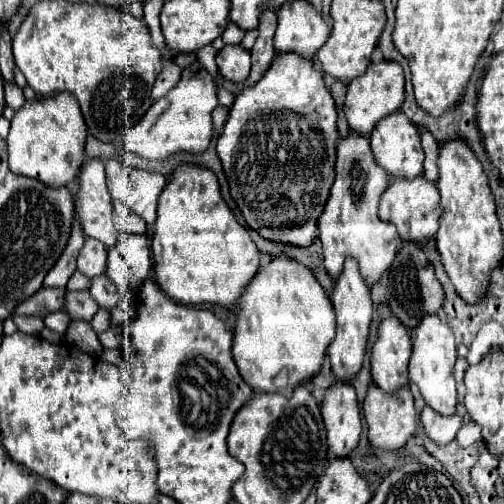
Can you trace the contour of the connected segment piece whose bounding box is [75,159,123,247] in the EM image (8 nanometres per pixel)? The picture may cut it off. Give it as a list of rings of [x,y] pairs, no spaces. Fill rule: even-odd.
[[[89,159],[79,171],[79,191],[77,191],[77,213],[85,235],[99,239],[101,243],[113,247],[117,245],[123,231],[115,225],[111,197],[105,187],[105,169],[101,159]]]

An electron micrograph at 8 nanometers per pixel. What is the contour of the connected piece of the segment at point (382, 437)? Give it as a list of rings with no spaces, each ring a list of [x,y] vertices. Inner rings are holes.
[[[369,387],[365,403],[363,403],[363,415],[369,427],[369,441],[375,447],[397,451],[401,449],[417,431],[417,409],[413,403],[413,395],[409,389],[401,389],[397,393],[385,393],[379,387]]]

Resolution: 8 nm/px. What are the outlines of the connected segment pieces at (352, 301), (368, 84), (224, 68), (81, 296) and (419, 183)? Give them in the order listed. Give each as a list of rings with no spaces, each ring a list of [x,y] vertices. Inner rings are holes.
[[[351,259],[345,261],[343,273],[335,281],[331,301],[333,301],[333,309],[337,315],[337,335],[335,335],[333,343],[329,345],[327,353],[329,353],[331,369],[333,369],[335,377],[343,383],[351,383],[363,367],[363,359],[365,359],[365,351],[367,351],[367,339],[369,339],[369,327],[371,327],[371,319],[373,319],[369,287],[363,285],[363,277],[359,277],[357,261],[351,261]]]
[[[381,61],[381,63],[371,63],[365,71],[363,77],[357,77],[357,81],[351,81],[347,87],[347,99],[345,99],[345,117],[349,121],[349,127],[363,135],[371,137],[371,131],[375,129],[377,121],[383,117],[399,111],[403,99],[405,99],[405,79],[403,79],[403,69],[401,65],[395,65],[393,61]]]
[[[225,45],[217,53],[217,67],[223,79],[233,83],[243,83],[249,77],[251,55],[241,45]]]
[[[67,291],[67,295],[65,295],[65,313],[67,315],[91,321],[95,317],[97,309],[99,309],[99,305],[91,297],[89,291]]]
[[[423,175],[411,181],[391,181],[391,185],[381,197],[381,219],[387,223],[393,223],[403,241],[421,243],[421,241],[435,239],[439,231],[441,213],[443,213],[443,207],[439,201],[439,189]]]

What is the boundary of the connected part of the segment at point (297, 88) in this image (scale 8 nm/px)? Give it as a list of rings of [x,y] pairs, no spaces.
[[[277,55],[261,81],[235,97],[225,129],[217,141],[217,153],[229,181],[229,193],[247,225],[267,241],[309,247],[317,237],[317,221],[335,181],[337,143],[337,105],[323,81],[323,73],[313,67],[313,61]]]

